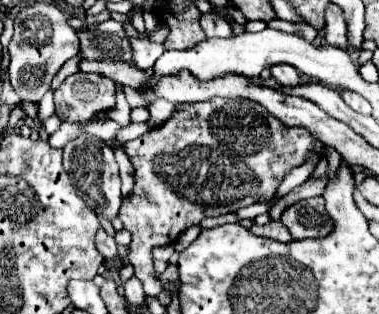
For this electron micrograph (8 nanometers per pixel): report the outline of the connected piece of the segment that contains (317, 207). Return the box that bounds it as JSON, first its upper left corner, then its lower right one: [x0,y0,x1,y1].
[280,198,334,240]

